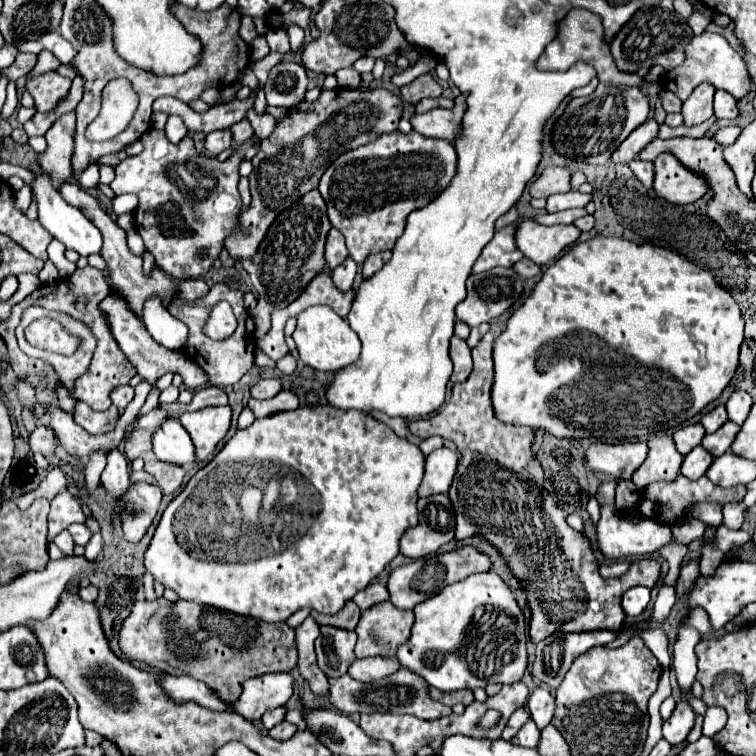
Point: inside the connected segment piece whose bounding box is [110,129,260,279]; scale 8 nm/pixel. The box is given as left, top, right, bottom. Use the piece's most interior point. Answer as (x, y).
(187, 201)

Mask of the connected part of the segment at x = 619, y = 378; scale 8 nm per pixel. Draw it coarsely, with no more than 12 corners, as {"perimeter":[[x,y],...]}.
{"perimeter":[[568,249],[494,341],[502,423],[622,441],[698,415],[744,319],[708,269]]}

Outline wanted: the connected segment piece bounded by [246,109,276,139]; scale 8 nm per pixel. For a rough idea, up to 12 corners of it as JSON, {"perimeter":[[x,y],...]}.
{"perimeter":[[254,109],[248,111],[248,121],[260,139],[266,139],[276,119],[272,115],[258,117]]}

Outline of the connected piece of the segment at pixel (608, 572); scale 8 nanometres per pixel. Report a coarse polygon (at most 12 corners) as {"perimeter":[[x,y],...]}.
{"perimeter":[[616,561],[600,567],[604,579],[622,577],[628,571],[628,561]]}

